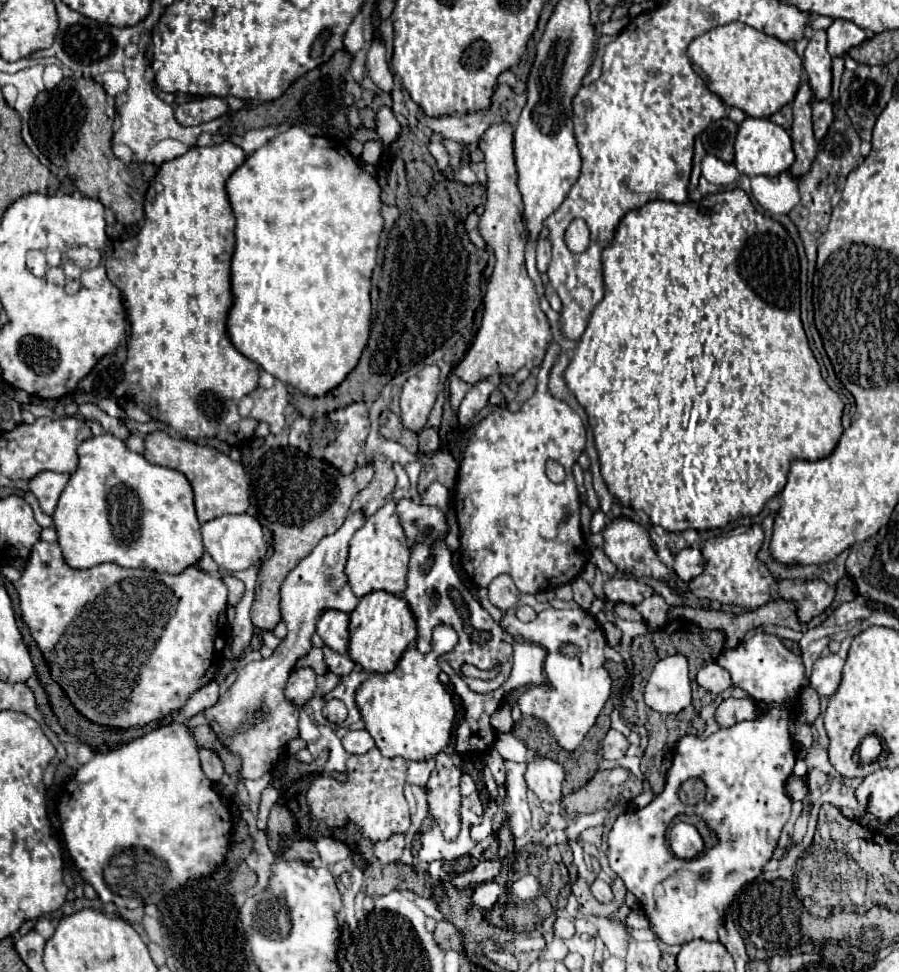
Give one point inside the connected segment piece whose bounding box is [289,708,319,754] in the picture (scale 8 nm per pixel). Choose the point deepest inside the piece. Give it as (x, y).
(308, 732)

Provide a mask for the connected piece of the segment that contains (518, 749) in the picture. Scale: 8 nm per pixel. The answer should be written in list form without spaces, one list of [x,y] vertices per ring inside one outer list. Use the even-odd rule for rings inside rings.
[[[497,734],[495,738],[495,750],[505,758],[513,762],[527,764],[527,748],[513,736],[513,734]]]

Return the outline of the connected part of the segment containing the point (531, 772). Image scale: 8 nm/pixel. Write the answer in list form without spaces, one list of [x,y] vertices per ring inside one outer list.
[[[533,758],[525,768],[525,784],[537,794],[543,802],[561,802],[561,784],[565,772],[563,768],[549,758]]]

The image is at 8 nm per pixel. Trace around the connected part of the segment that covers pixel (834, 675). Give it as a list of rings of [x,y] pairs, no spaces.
[[[827,654],[821,656],[815,664],[813,664],[813,672],[811,672],[811,688],[825,698],[831,698],[841,682],[841,670],[843,670],[843,660],[837,654]]]

